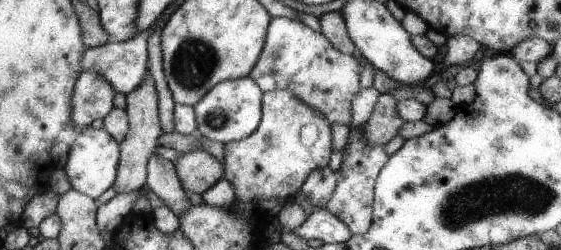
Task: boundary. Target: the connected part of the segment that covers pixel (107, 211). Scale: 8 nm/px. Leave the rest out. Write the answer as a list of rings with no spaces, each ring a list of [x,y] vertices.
[[[144,184],[139,189],[134,189],[127,193],[116,193],[107,202],[99,205],[95,212],[95,223],[99,228],[99,232],[108,230],[112,234],[131,212],[132,205],[137,197],[146,190],[147,186]]]

